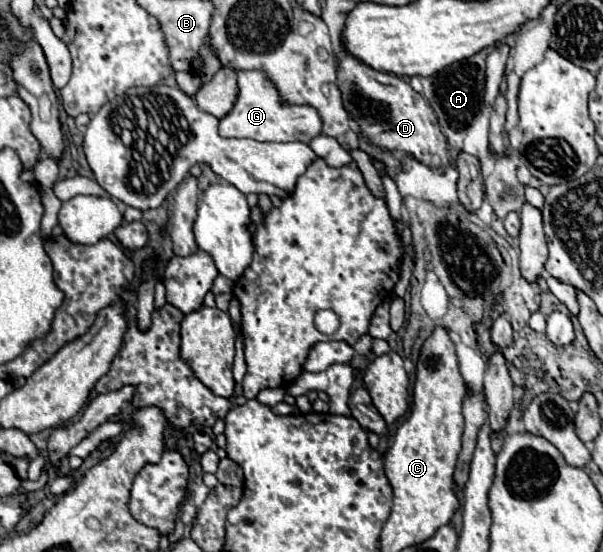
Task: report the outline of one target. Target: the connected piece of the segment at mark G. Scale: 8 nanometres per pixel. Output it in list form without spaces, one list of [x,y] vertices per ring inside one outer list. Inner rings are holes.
[[[238,71],[238,97],[232,107],[232,111],[220,119],[220,135],[222,137],[250,137],[256,141],[302,141],[310,143],[322,129],[322,121],[312,107],[286,107],[280,103],[278,91],[274,85],[266,79],[262,71]]]

